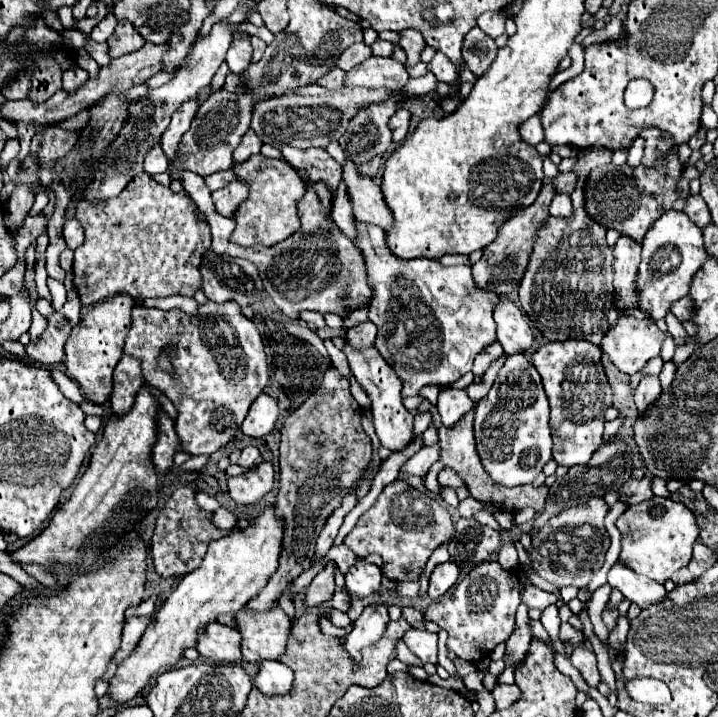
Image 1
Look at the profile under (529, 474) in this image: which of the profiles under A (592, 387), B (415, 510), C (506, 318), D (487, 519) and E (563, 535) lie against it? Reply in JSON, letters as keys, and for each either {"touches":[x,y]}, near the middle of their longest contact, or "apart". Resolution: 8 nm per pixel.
{"A":{"touches":[548,404]},"B":"apart","C":{"touches":[515,353]},"D":"apart","E":"apart"}

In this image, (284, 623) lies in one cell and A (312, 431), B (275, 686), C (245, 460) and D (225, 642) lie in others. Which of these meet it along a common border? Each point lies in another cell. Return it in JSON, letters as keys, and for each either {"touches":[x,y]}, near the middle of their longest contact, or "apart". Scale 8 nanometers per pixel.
{"A":{"touches":[260,611]},"B":{"touches":[268,659]},"C":"apart","D":{"touches":[240,642]}}

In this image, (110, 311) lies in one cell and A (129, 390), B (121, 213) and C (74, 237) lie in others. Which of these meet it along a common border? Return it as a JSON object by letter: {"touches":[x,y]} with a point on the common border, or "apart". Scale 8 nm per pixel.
{"A":{"touches":[112,377]},"B":{"touches":[112,294]},"C":"apart"}

